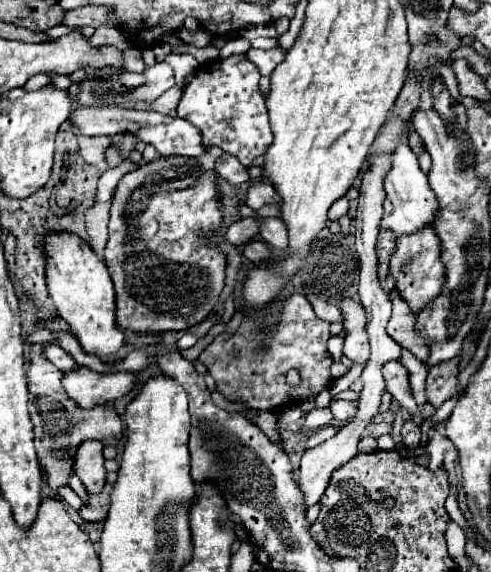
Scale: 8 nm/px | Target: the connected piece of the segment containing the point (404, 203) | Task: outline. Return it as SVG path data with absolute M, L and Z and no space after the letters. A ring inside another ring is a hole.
M403 138L397 150L393 152L393 166L385 178L385 192L387 192L387 198L393 202L395 210L391 214L385 214L385 218L381 220L381 230L387 228L387 230L393 230L397 236L401 236L401 234L417 234L419 230L435 224L439 214L437 196L429 188L427 176L419 168L419 160L409 148L407 138Z

